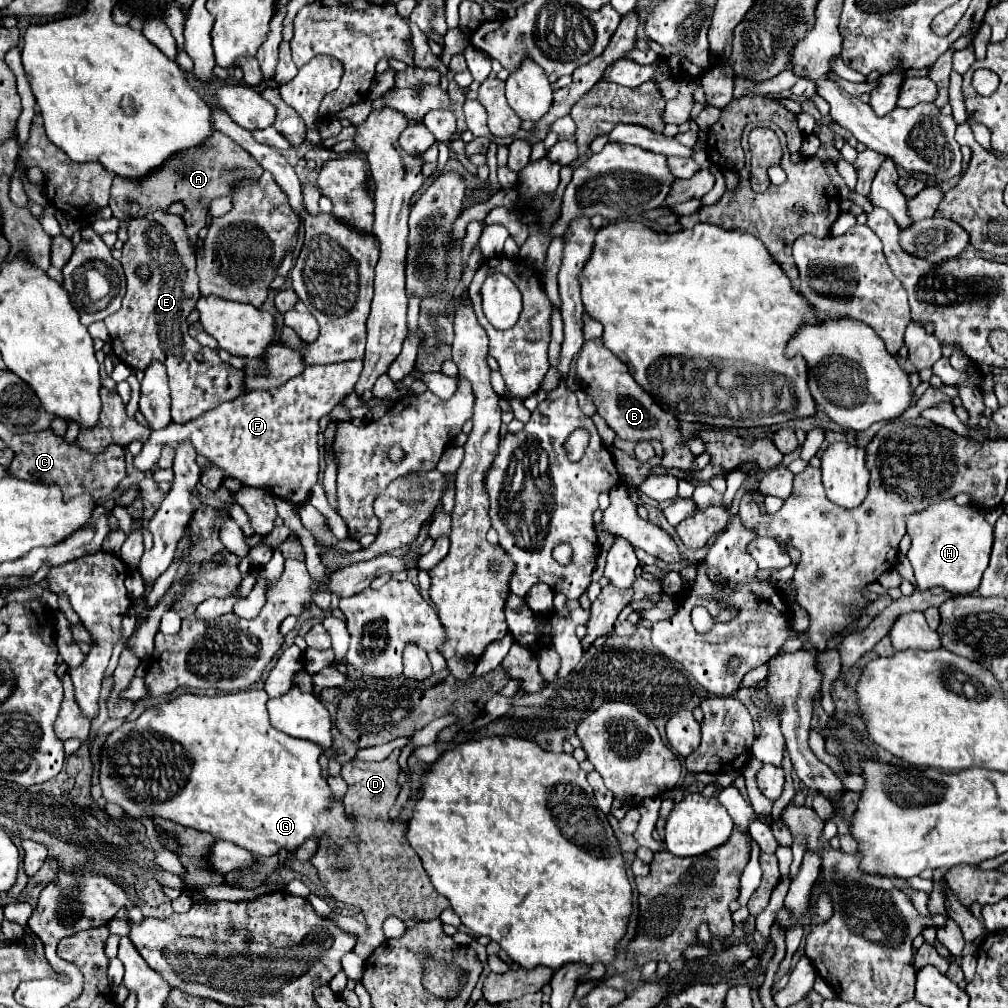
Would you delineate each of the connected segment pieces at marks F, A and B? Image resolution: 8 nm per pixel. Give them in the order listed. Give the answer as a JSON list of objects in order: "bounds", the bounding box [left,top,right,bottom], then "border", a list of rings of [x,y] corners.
[{"bounds":[133,361,363,503],"border":[[[363,361],[307,367],[299,377],[289,379],[289,383],[281,387],[251,391],[239,399],[221,403],[199,419],[171,423],[165,431],[151,433],[133,465],[141,471],[149,471],[157,465],[163,445],[177,449],[181,443],[189,441],[197,455],[207,457],[229,477],[235,477],[251,487],[261,487],[263,491],[269,491],[289,503],[307,501],[319,475],[317,423],[355,389],[361,371]]]},{"bounds":[109,129,263,247],"border":[[[213,129],[211,137],[203,145],[177,151],[159,169],[151,171],[145,177],[139,177],[139,179],[115,177],[111,187],[109,207],[113,211],[113,217],[117,217],[119,221],[125,221],[127,217],[143,217],[149,211],[167,209],[173,201],[181,201],[187,207],[187,211],[183,213],[183,219],[187,223],[189,241],[193,243],[193,247],[197,247],[197,233],[207,225],[209,203],[215,197],[231,195],[235,181],[243,177],[255,179],[255,177],[261,177],[261,173],[263,173],[263,167],[243,147],[233,143],[233,139],[229,139],[221,131]]]},{"bounds":[577,339,693,469],"border":[[[601,339],[585,341],[579,359],[577,359],[577,375],[579,385],[585,393],[589,393],[595,401],[597,413],[609,423],[609,427],[615,429],[617,437],[625,441],[649,441],[649,439],[661,439],[665,445],[663,455],[663,467],[677,467],[677,469],[691,469],[693,455],[683,445],[683,439],[677,429],[677,419],[663,411],[649,393],[645,393],[635,379],[631,377],[629,369],[621,359],[617,359],[609,349],[603,347]]]}]

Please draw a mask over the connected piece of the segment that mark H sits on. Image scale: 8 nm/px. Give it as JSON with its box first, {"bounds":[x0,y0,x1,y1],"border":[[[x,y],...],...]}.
{"bounds":[907,499,993,595],"border":[[[947,499],[945,503],[937,503],[933,507],[927,507],[921,513],[909,515],[907,519],[907,533],[911,535],[913,543],[907,553],[913,569],[919,589],[931,589],[931,587],[943,587],[945,591],[953,595],[971,595],[977,591],[981,583],[981,575],[985,567],[989,565],[991,545],[993,545],[993,527],[985,521],[983,511],[973,505],[955,505],[953,499]]]}

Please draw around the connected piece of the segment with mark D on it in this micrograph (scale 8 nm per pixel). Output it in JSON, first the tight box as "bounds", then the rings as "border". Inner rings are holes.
{"bounds":[311,751,449,959],"border":[[[393,751],[385,761],[379,763],[363,763],[363,761],[349,761],[343,765],[341,777],[349,785],[349,791],[343,799],[345,813],[349,821],[355,827],[357,841],[355,843],[345,843],[339,853],[329,849],[329,841],[323,837],[323,845],[319,847],[317,855],[311,859],[311,863],[317,867],[319,877],[325,885],[325,889],[335,897],[337,901],[345,905],[353,905],[361,909],[367,921],[367,935],[357,939],[355,953],[363,959],[369,959],[369,955],[375,949],[375,943],[381,943],[383,933],[381,927],[387,917],[407,917],[407,919],[437,919],[443,909],[449,907],[447,897],[439,895],[433,885],[429,875],[425,873],[417,853],[409,847],[405,839],[405,823],[409,821],[413,803],[417,799],[417,793],[413,793],[411,801],[405,803],[405,807],[399,813],[399,821],[391,823],[389,821],[389,809],[399,795],[399,785],[397,785],[397,773],[399,773],[399,763],[397,763],[399,751]],[[343,855],[349,855],[355,859],[353,869],[343,875],[343,871],[337,871],[335,867],[341,865],[337,857],[343,859]]]}

